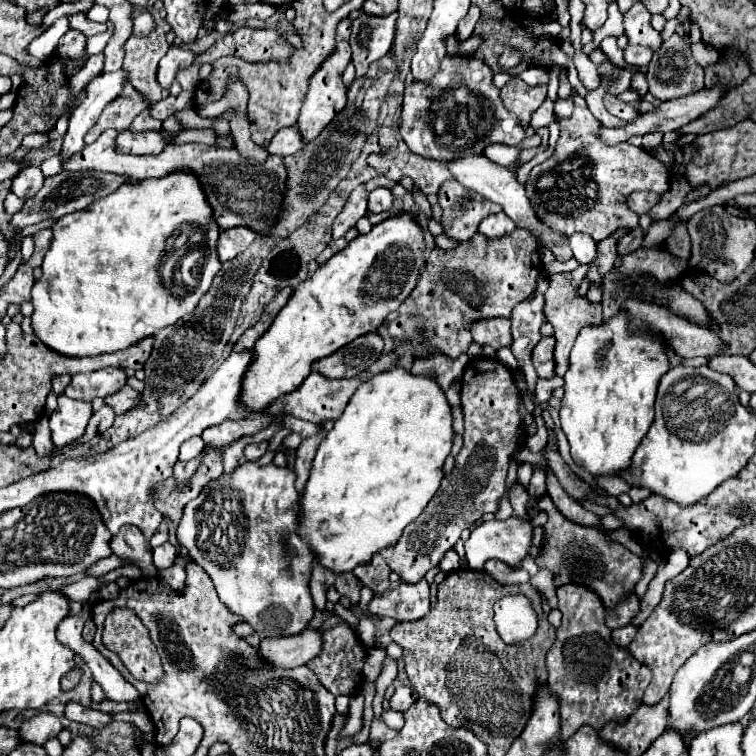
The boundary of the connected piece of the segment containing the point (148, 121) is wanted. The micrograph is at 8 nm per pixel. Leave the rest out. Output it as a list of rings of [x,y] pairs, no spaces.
[[[149,108],[143,110],[143,112],[133,120],[133,124],[131,124],[131,130],[137,130],[137,132],[141,132],[141,130],[159,130],[159,128],[161,128],[161,122],[159,122],[159,120],[153,120],[153,118],[149,116]]]

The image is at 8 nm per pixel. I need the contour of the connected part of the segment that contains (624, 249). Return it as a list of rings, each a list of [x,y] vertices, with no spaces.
[[[633,230],[631,234],[627,234],[625,238],[621,238],[617,242],[617,252],[623,256],[623,254],[631,254],[633,250],[637,250],[641,246],[641,238],[639,238],[639,230]]]

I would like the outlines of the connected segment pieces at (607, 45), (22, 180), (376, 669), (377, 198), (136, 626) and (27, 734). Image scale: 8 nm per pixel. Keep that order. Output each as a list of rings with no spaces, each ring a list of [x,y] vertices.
[[[609,36],[604,38],[600,43],[600,48],[614,63],[629,68],[632,71],[632,74],[636,73],[636,67],[629,66],[625,62],[623,51],[617,45],[617,37]]]
[[[27,166],[13,178],[11,192],[17,194],[19,198],[33,198],[33,194],[41,190],[43,180],[45,180],[43,172],[37,166]]]
[[[371,648],[369,650],[367,660],[365,660],[365,668],[363,668],[363,674],[365,674],[367,680],[373,680],[373,676],[379,676],[383,658],[385,658],[385,650],[383,648]]]
[[[375,188],[369,194],[369,208],[367,210],[377,214],[377,212],[383,212],[383,210],[391,210],[391,204],[393,204],[391,190],[387,190],[387,188]]]
[[[117,608],[117,610],[109,612],[109,616],[105,620],[105,628],[103,628],[103,644],[121,658],[123,666],[135,678],[143,678],[147,682],[159,682],[159,678],[163,676],[163,668],[161,668],[161,660],[159,660],[157,648],[153,646],[147,628],[133,614],[133,610],[129,610],[129,608]]]
[[[39,712],[21,724],[19,736],[23,738],[23,742],[33,742],[33,744],[43,746],[47,740],[55,738],[61,730],[63,730],[63,726],[61,726],[59,718],[55,718],[49,712]]]

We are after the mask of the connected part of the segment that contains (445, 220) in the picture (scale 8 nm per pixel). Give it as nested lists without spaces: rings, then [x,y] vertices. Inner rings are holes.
[[[455,178],[441,184],[437,198],[443,210],[443,216],[441,216],[443,234],[457,242],[465,242],[473,238],[483,218],[487,218],[489,214],[501,212],[501,206],[497,206],[495,202],[489,202],[483,198],[479,200],[477,194],[469,190],[461,190],[461,184]]]

